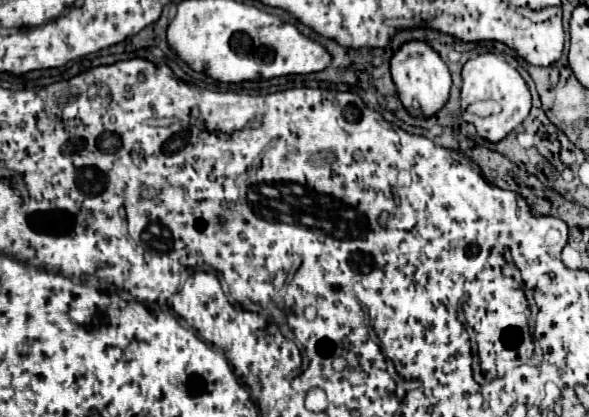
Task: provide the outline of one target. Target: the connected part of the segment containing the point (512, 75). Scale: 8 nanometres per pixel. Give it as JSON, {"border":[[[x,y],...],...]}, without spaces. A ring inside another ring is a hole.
{"border":[[[480,54],[478,58],[474,60],[468,60],[462,68],[462,96],[460,96],[460,106],[462,106],[462,118],[470,124],[476,126],[476,132],[478,136],[482,136],[484,140],[488,142],[500,142],[504,140],[512,130],[516,130],[524,118],[530,113],[530,90],[526,86],[526,82],[522,80],[522,76],[518,74],[516,68],[512,68],[506,60],[502,60],[500,56],[496,54]],[[478,100],[496,100],[502,110],[500,114],[496,116],[490,116],[490,118],[478,118],[474,114],[470,114],[466,108],[472,104],[472,102],[478,102]]]}

